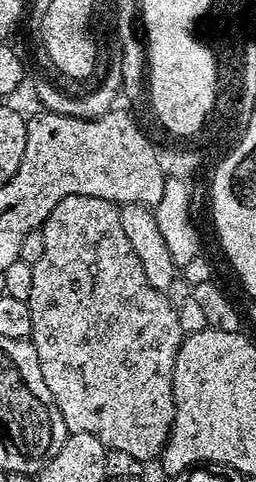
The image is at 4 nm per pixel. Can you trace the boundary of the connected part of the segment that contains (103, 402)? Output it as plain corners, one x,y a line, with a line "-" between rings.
66,196
56,205
54,212
42,227
43,253
36,265
33,265
34,284
30,288
27,304
30,308
30,324
32,325
31,341
38,352
38,364
42,364
42,380
46,380
46,388
50,388
50,396
54,396
54,404
58,412
62,412
62,420
66,428
74,434
86,432
92,434
105,448
118,452
130,452
130,456
138,456
142,463
159,459
168,443
168,437
174,424
176,405
172,391
174,364
180,351
180,345
186,337
182,324
178,320
178,309
168,299
163,290
155,290
146,280
146,272
142,272
142,260
134,256
134,248
130,248
130,240
126,240
126,232
122,229
120,212
115,202
107,202
98,196

